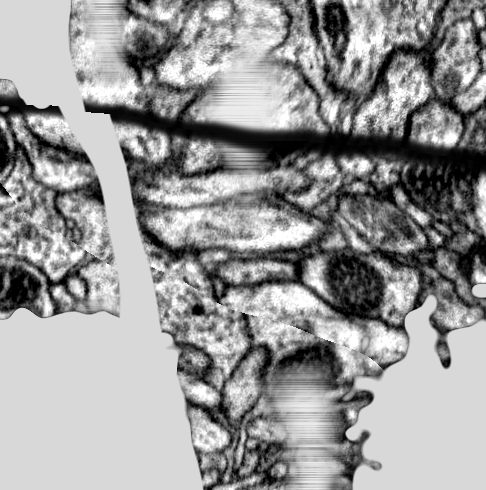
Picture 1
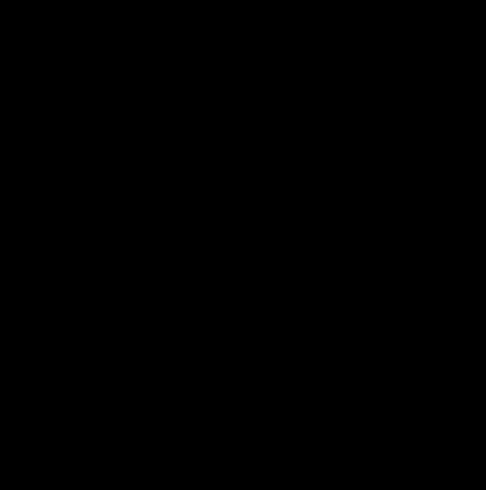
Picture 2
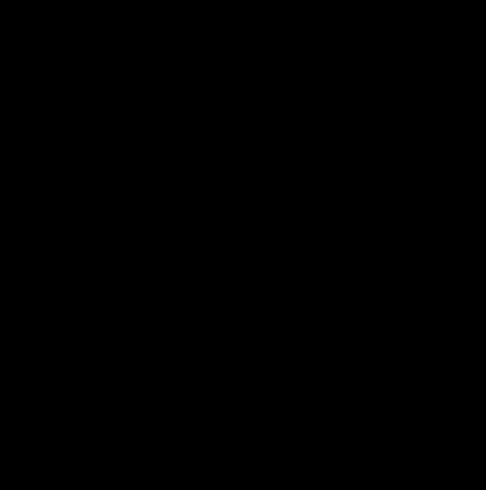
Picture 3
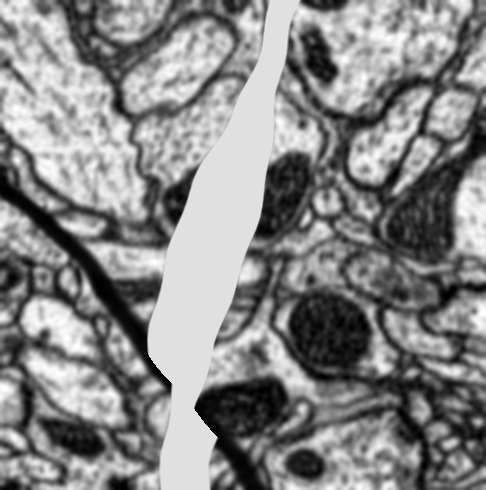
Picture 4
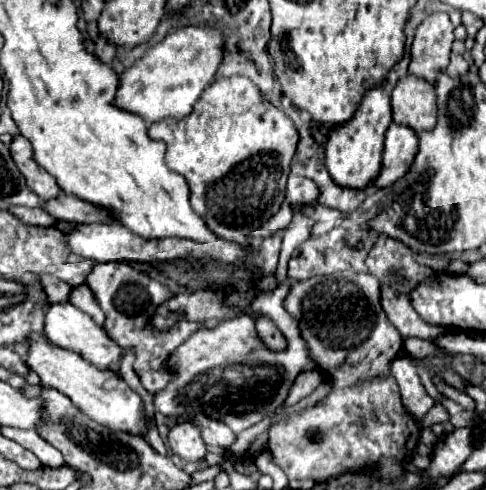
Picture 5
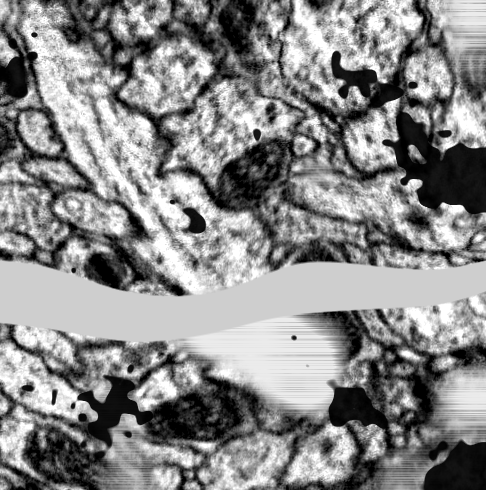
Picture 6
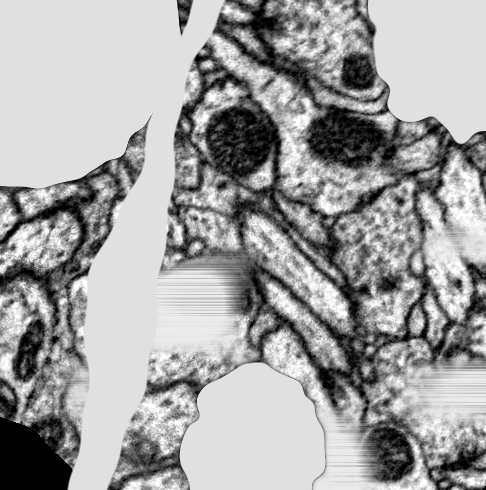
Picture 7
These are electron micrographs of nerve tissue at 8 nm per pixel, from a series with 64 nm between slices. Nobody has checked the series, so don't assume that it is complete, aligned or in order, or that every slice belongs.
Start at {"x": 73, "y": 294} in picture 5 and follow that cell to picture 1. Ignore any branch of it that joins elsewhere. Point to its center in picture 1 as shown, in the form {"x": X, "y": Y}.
{"x": 79, "y": 290}

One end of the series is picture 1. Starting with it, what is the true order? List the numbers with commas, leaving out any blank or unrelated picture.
1, 7, 4, 5, 6

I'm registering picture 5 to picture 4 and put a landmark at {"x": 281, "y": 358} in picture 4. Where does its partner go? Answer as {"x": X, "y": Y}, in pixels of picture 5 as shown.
{"x": 292, "y": 338}

